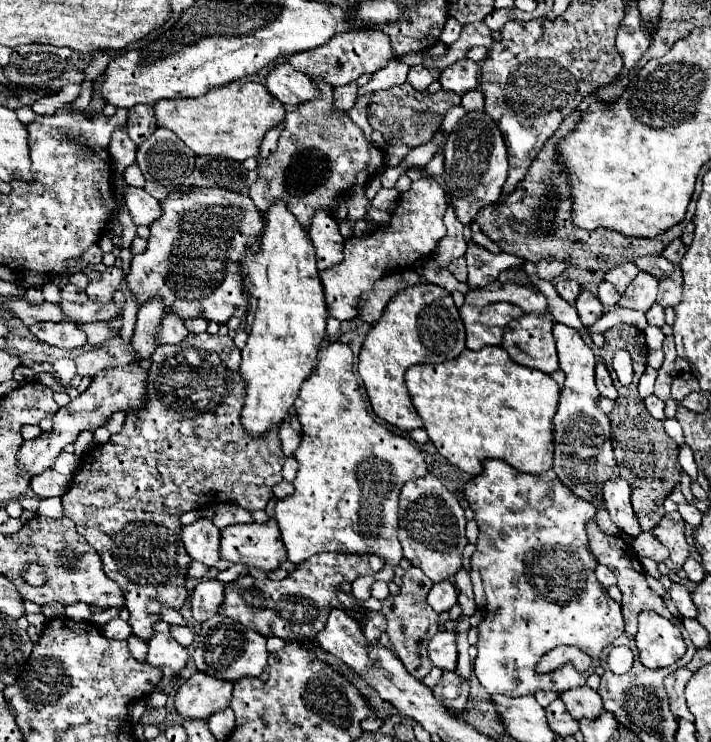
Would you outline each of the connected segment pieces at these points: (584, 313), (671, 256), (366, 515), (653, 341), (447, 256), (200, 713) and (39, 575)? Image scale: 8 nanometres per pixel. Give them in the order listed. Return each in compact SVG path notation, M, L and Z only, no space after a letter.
M583 289L577 297L577 311L583 321L583 325L593 325L601 315L603 315L603 305L601 301L587 289Z
M673 239L667 247L665 247L665 251L663 251L663 257L667 257L671 263L681 263L681 259L683 259L683 255L685 255L685 243L681 241L681 239Z
M339 341L331 343L329 347L319 351L315 373L309 375L303 385L301 393L295 399L297 417L303 425L301 431L301 445L295 451L295 459L299 463L299 473L293 481L295 493L279 499L275 507L275 519L279 523L279 531L289 555L289 561L295 565L303 563L305 559L323 553L371 553L383 559L383 571L373 575L363 575L361 579L353 581L353 593L359 601L367 601L371 597L371 585L375 581L391 581L393 569L403 559L401 543L397 539L397 499L403 483L407 479L417 479L419 475L427 473L427 465L423 453L415 443L409 439L395 435L385 425L375 421L369 411L365 409L365 401L359 393L359 385L353 373L353 352L347 344Z
M647 327L645 329L645 341L647 341L649 349L661 349L663 339L665 339L665 335L659 327Z
M453 205L447 207L447 213L445 213L445 227L447 227L447 235L439 241L437 245L437 251L435 251L435 259L441 267L445 267L451 259L457 259L463 255L467 243L465 243L465 237L463 237L463 223L457 219L455 215L455 209Z
M195 671L177 689L175 707L183 719L207 719L209 715L229 707L233 685L233 681Z
M29 565L27 571L23 573L23 577L25 577L27 583L31 583L31 585L39 585L39 583L43 583L43 579L45 579L43 569L41 569L39 565Z

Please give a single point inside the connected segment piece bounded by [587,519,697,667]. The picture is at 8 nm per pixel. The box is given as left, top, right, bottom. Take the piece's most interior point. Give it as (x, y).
(610, 550)

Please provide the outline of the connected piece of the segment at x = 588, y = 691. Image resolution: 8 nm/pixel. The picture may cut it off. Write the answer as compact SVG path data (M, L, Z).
M577 687L577 689L569 689L569 691L563 691L561 693L561 699L565 701L567 705L567 711L579 721L583 717L587 719L595 719L601 715L603 711L603 703L601 703L601 697L595 689L591 687Z

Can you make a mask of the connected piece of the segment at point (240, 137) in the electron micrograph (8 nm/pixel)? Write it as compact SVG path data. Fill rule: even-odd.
M235 81L195 99L161 99L153 111L157 127L171 129L195 155L227 157L233 161L257 157L263 135L285 119L283 105L265 85L255 81Z

